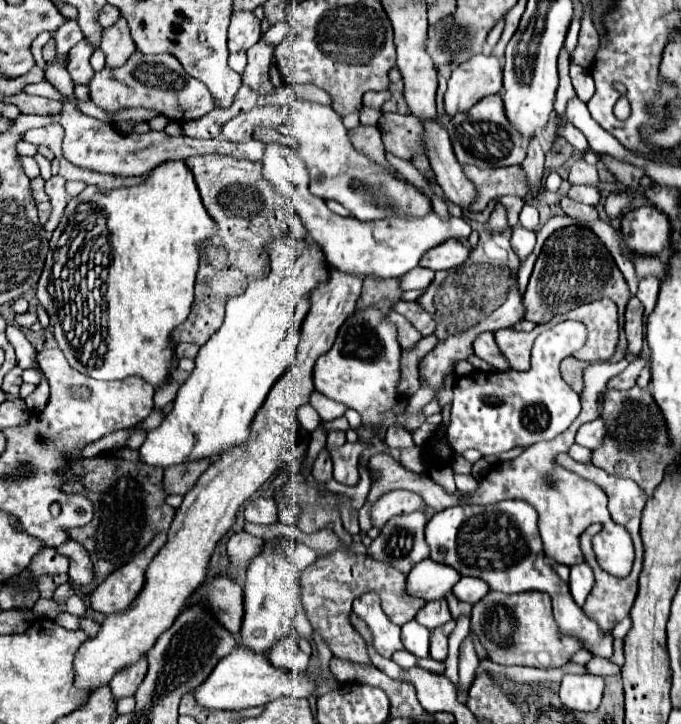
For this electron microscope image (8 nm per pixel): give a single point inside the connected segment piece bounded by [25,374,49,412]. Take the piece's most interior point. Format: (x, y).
(38, 399)

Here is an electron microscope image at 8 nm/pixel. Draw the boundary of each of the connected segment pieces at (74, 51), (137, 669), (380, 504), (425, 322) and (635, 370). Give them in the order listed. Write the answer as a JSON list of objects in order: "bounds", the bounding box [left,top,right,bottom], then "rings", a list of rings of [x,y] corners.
[{"bounds":[67,40,93,86],"rings":[[[83,40],[71,48],[67,58],[67,72],[75,84],[89,86],[89,80],[93,78],[93,68],[89,64],[91,54],[93,54],[93,46],[85,44]]]},{"bounds":[109,658,145,702],"rings":[[[145,658],[141,662],[135,662],[133,666],[121,670],[121,674],[117,674],[117,678],[113,678],[113,682],[109,682],[113,700],[119,702],[119,698],[127,698],[133,696],[137,686],[141,684],[141,678],[145,676]]]},{"bounds":[373,490,425,528],"rings":[[[393,490],[391,494],[385,494],[385,498],[379,498],[373,506],[373,524],[375,528],[383,528],[389,518],[411,514],[423,510],[425,502],[419,494],[409,490]]]},{"bounds":[393,300,435,336],"rings":[[[401,300],[401,302],[397,302],[393,306],[393,310],[399,312],[399,314],[403,314],[423,336],[429,336],[429,334],[435,332],[435,320],[433,320],[433,316],[425,308],[421,308],[417,302],[403,302]]]},{"bounds":[605,356,647,390],"rings":[[[639,356],[637,362],[629,364],[619,376],[615,376],[613,380],[609,380],[609,384],[607,384],[605,390],[629,390],[629,388],[633,388],[633,386],[635,386],[635,380],[637,380],[637,376],[639,376],[639,372],[641,372],[641,368],[643,368],[645,364],[647,364],[647,362]]]}]

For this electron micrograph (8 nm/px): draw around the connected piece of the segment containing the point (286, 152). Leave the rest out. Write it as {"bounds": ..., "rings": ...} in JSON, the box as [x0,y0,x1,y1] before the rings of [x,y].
{"bounds":[261,142,471,278],"rings":[[[267,142],[261,172],[263,178],[273,186],[273,190],[281,194],[283,200],[297,210],[297,214],[303,220],[303,226],[307,228],[307,236],[321,246],[325,260],[341,272],[377,278],[401,278],[403,274],[419,266],[419,260],[427,250],[443,244],[449,238],[465,242],[471,234],[471,226],[463,218],[449,216],[447,220],[441,220],[439,214],[435,214],[433,210],[423,218],[395,216],[373,222],[361,222],[353,216],[343,218],[331,212],[325,206],[325,200],[309,192],[309,176],[303,160],[297,154],[293,154],[293,148],[283,144]]]}

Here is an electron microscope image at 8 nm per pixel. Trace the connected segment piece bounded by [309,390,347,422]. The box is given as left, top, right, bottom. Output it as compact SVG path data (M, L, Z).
M313 392L311 398L309 398L309 404L319 412L321 420L327 422L327 420L335 420L339 416L343 416L343 412L347 410L347 406L341 406L339 402L331 400L331 398L325 398L321 392Z

